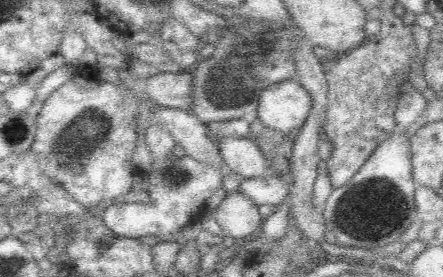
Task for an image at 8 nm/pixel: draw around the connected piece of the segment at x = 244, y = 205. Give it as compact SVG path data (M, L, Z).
M230 192L226 198L220 202L218 210L214 210L214 216L218 220L218 226L224 230L226 238L234 238L236 244L240 240L250 240L258 236L262 230L262 216L260 216L260 206L252 202L246 194Z

